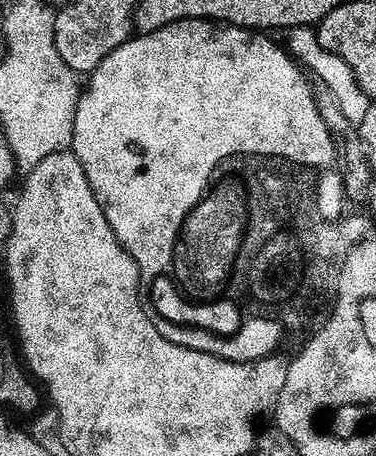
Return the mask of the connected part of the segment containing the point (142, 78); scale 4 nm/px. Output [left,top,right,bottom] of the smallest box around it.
[71,19,347,285]

